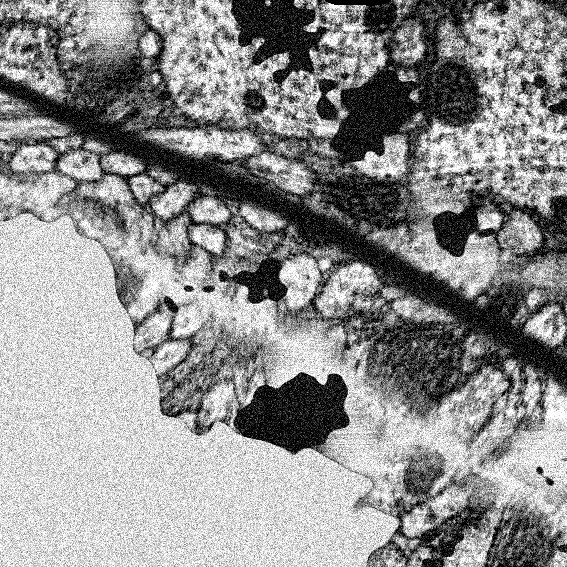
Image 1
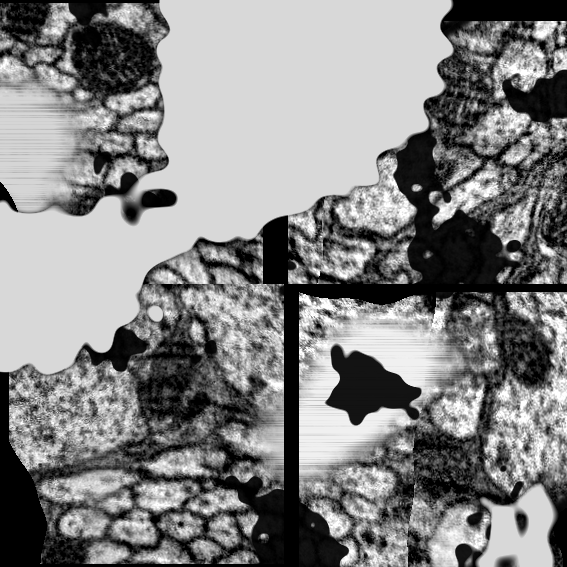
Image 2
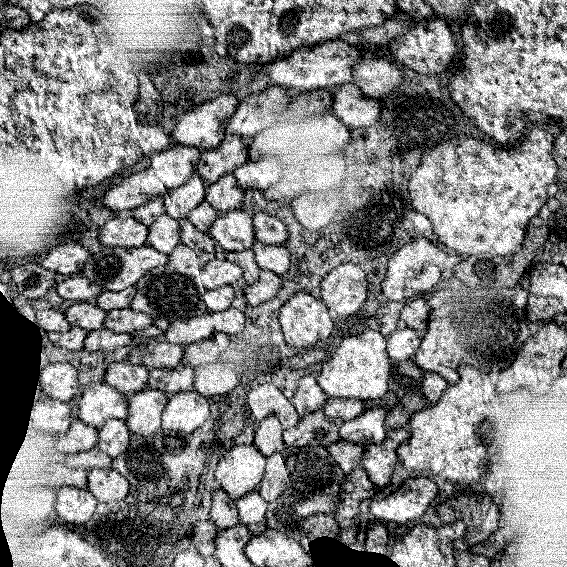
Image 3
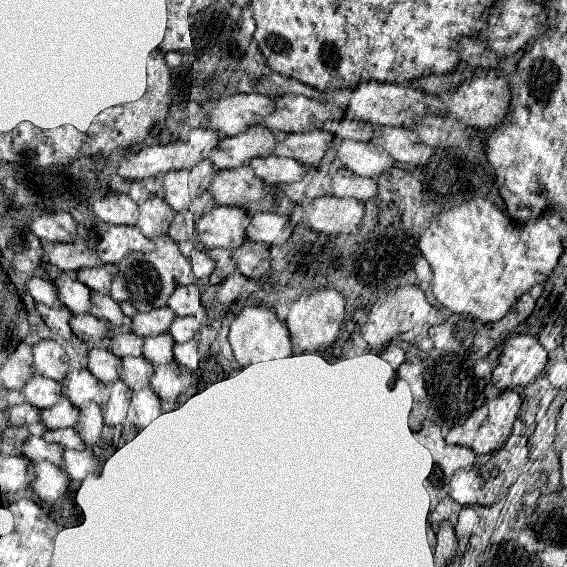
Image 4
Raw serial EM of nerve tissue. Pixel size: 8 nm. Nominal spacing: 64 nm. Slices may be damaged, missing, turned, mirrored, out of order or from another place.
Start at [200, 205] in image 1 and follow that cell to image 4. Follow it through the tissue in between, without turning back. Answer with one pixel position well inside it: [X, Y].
[264, 228]

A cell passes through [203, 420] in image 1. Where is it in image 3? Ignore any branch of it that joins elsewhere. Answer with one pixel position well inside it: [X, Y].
[262, 402]

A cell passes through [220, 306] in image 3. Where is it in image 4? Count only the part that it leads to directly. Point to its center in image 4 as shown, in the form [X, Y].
[186, 330]

